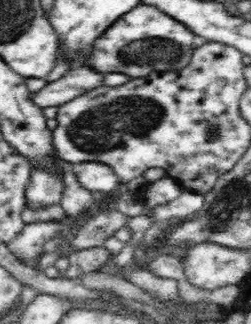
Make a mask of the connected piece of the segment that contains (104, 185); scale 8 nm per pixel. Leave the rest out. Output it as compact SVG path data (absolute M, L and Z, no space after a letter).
M99 162L75 163L72 170L79 183L90 192L101 192L112 196L121 186L113 169Z

